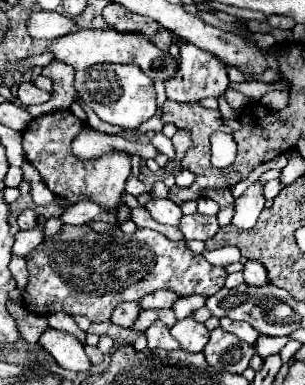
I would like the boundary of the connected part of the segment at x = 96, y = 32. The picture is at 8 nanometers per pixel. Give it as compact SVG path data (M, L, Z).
M84 28L78 30L74 34L62 36L52 40L46 46L48 52L54 54L54 60L72 66L74 70L86 70L94 64L138 64L140 70L150 76L152 80L168 80L174 76L178 60L172 58L168 52L162 52L160 48L156 48L148 38L140 36L140 34L128 34L128 32L116 32L114 28Z

